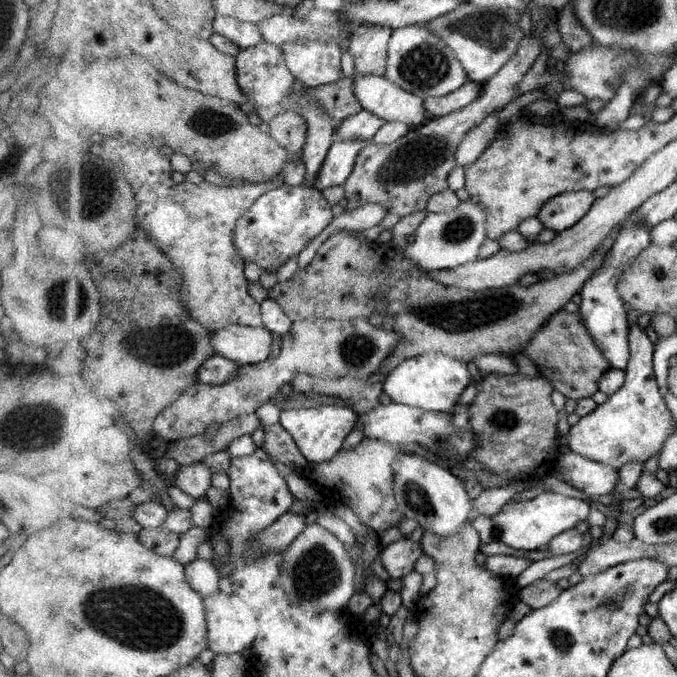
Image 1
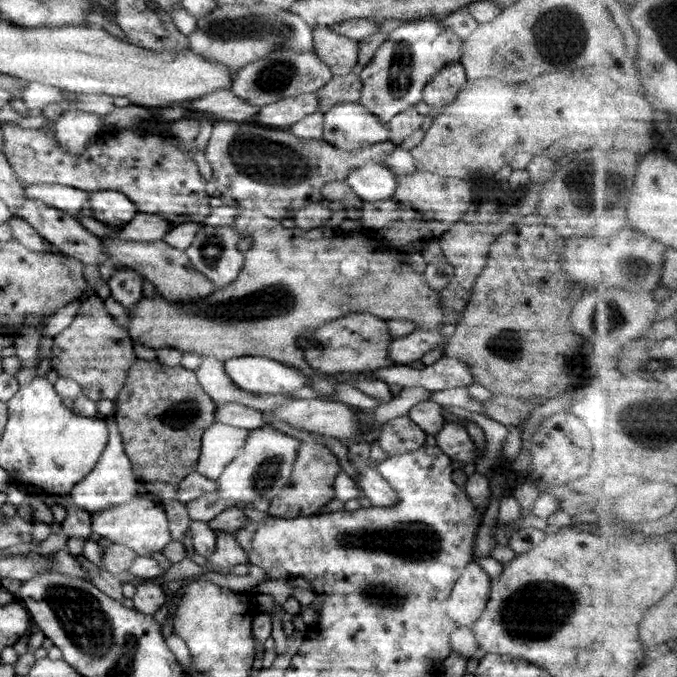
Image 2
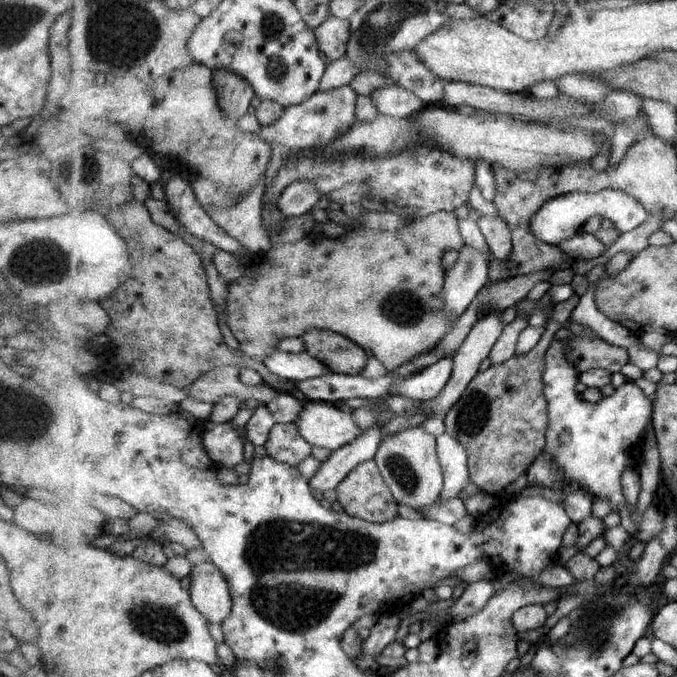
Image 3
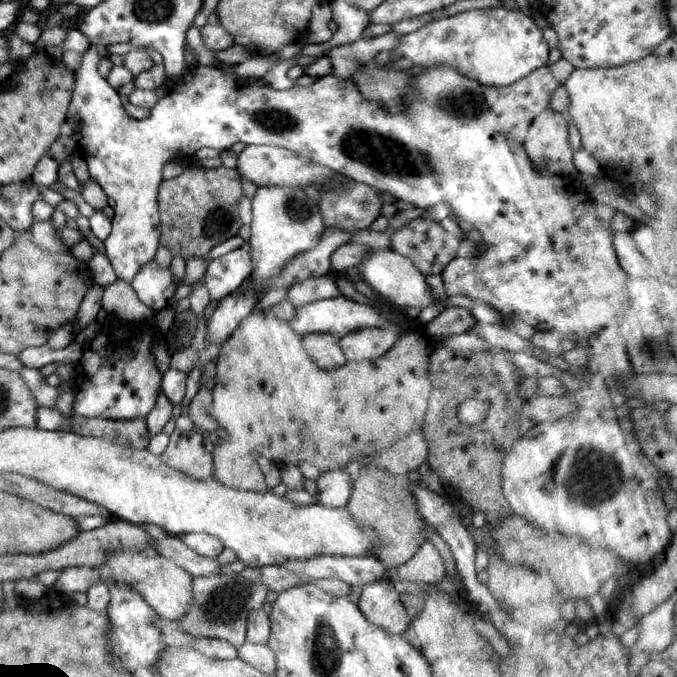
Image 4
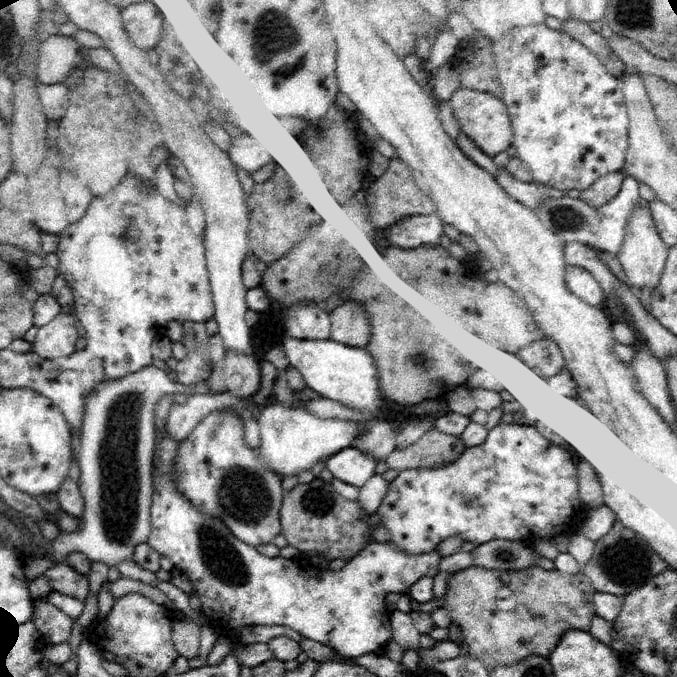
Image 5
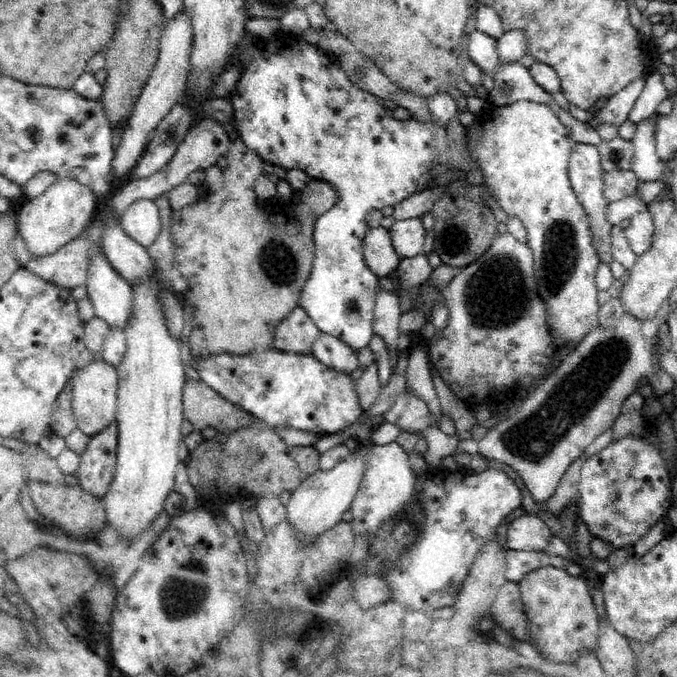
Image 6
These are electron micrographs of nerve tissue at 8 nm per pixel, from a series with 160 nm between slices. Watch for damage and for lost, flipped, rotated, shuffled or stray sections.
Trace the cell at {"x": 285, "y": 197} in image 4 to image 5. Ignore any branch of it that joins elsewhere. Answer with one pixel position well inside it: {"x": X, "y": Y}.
{"x": 293, "y": 442}

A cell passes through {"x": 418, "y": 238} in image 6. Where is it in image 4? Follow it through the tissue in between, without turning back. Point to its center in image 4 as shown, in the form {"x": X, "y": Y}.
{"x": 220, "y": 276}

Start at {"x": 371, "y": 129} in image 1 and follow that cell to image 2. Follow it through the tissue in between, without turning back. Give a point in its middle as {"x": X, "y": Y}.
{"x": 349, "y": 126}

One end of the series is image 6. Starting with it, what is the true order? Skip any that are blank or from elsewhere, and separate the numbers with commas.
6, 5, 4, 3, 2, 1

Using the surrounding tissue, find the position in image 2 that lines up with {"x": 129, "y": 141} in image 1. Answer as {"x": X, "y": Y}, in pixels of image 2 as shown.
{"x": 549, "y": 148}

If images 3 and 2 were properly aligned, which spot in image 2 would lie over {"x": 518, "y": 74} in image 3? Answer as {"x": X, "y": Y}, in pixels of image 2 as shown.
{"x": 155, "y": 86}

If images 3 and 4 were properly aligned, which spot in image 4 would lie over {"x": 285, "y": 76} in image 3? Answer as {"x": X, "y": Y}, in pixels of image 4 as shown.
{"x": 318, "y": 610}

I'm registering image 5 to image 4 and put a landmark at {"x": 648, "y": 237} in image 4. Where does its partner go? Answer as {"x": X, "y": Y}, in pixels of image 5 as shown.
{"x": 48, "y": 215}

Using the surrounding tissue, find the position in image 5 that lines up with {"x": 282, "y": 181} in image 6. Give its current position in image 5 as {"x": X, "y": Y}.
{"x": 479, "y": 421}

